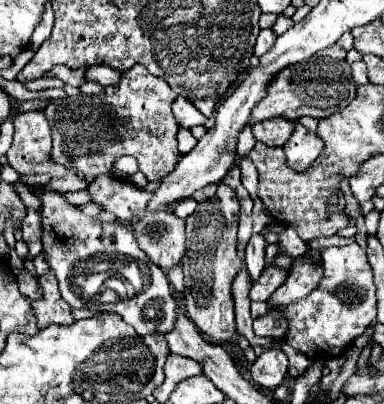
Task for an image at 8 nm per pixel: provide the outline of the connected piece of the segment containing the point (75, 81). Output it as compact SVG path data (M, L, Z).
M53 66L53 70L49 70L49 74L45 74L47 78L61 78L65 84L69 86L81 86L85 82L85 72L89 66L79 66L77 70L69 68L69 66Z

